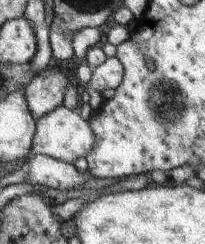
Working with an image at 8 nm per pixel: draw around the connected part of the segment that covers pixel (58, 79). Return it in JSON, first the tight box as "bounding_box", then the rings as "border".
{"bounding_box":[24,69,73,119],"border":[[[45,69],[34,75],[24,91],[34,119],[62,106],[66,89],[73,81],[73,73],[65,70]]]}

